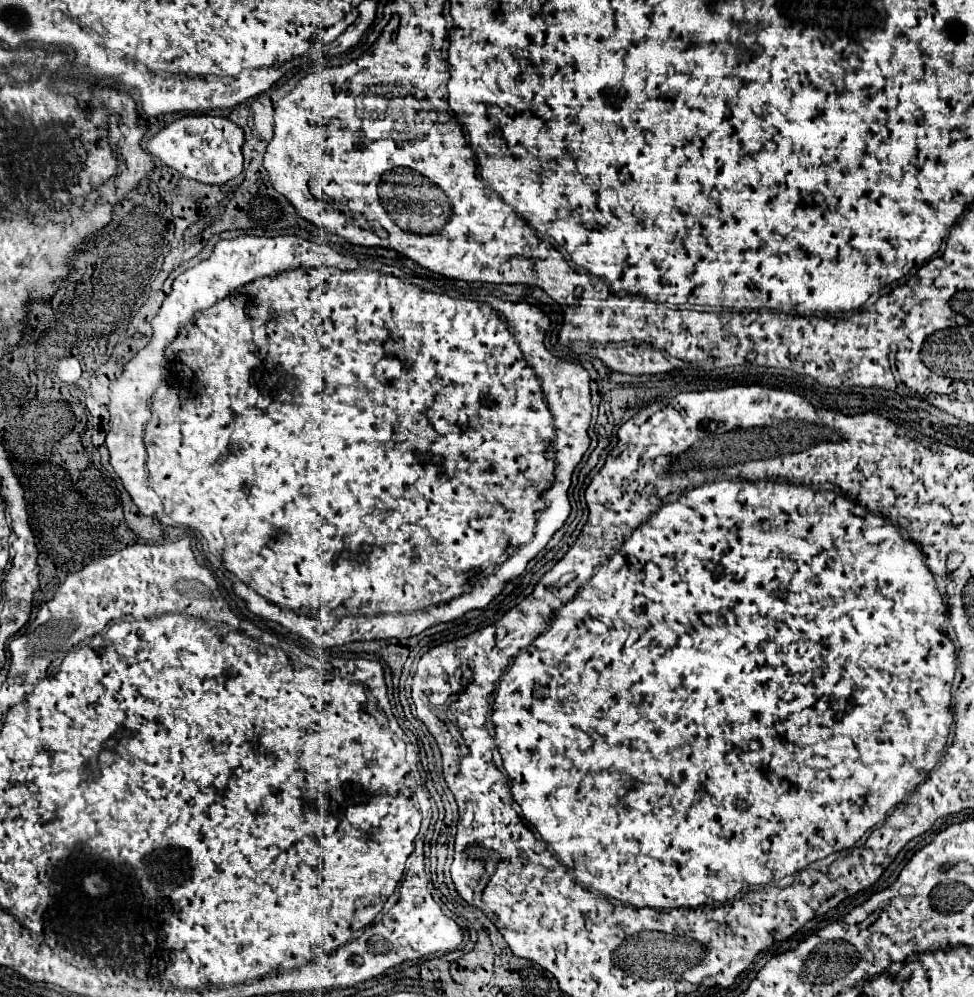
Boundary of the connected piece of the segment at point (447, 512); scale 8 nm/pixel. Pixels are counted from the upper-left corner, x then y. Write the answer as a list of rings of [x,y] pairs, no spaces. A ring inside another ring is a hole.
[[[242,235],[230,241],[218,241],[214,247],[214,253],[206,261],[198,263],[196,267],[190,267],[188,271],[184,271],[182,275],[174,279],[170,295],[164,299],[158,315],[152,319],[150,343],[126,363],[124,373],[110,385],[110,393],[108,393],[110,395],[110,407],[108,407],[110,429],[108,429],[104,445],[110,453],[112,469],[124,483],[124,489],[130,493],[140,513],[158,517],[162,525],[178,523],[178,525],[198,531],[208,541],[210,551],[214,555],[220,555],[224,567],[230,571],[227,577],[234,585],[234,593],[246,603],[246,607],[254,615],[260,615],[268,621],[276,621],[282,627],[290,629],[292,633],[320,647],[342,647],[350,641],[414,637],[432,625],[454,621],[472,609],[484,609],[504,589],[508,581],[516,579],[526,569],[528,561],[534,559],[546,547],[552,535],[566,523],[570,515],[570,501],[568,501],[570,477],[576,465],[582,461],[582,455],[590,447],[588,427],[590,427],[592,404],[589,373],[580,363],[560,361],[544,347],[544,333],[550,327],[550,319],[538,307],[528,305],[528,303],[502,303],[494,299],[492,307],[506,317],[504,321],[486,303],[454,299],[446,293],[432,293],[432,291],[422,289],[420,285],[402,281],[394,275],[358,269],[358,267],[360,263],[356,259],[344,257],[328,245],[316,245],[316,243],[310,243],[294,235],[282,235],[282,237]],[[170,343],[172,343],[174,357],[176,357],[176,369],[170,371],[162,383],[164,369],[166,369],[162,361],[164,361],[164,351]],[[476,577],[482,577],[482,579],[474,585],[474,589],[470,593],[460,595],[460,583],[466,583],[468,579],[476,579]]]

